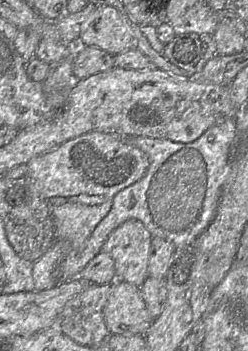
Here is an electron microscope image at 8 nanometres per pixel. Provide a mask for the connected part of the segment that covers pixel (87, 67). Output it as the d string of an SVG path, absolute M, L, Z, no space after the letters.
M75 45L73 75L81 80L114 68L114 56L95 46Z

